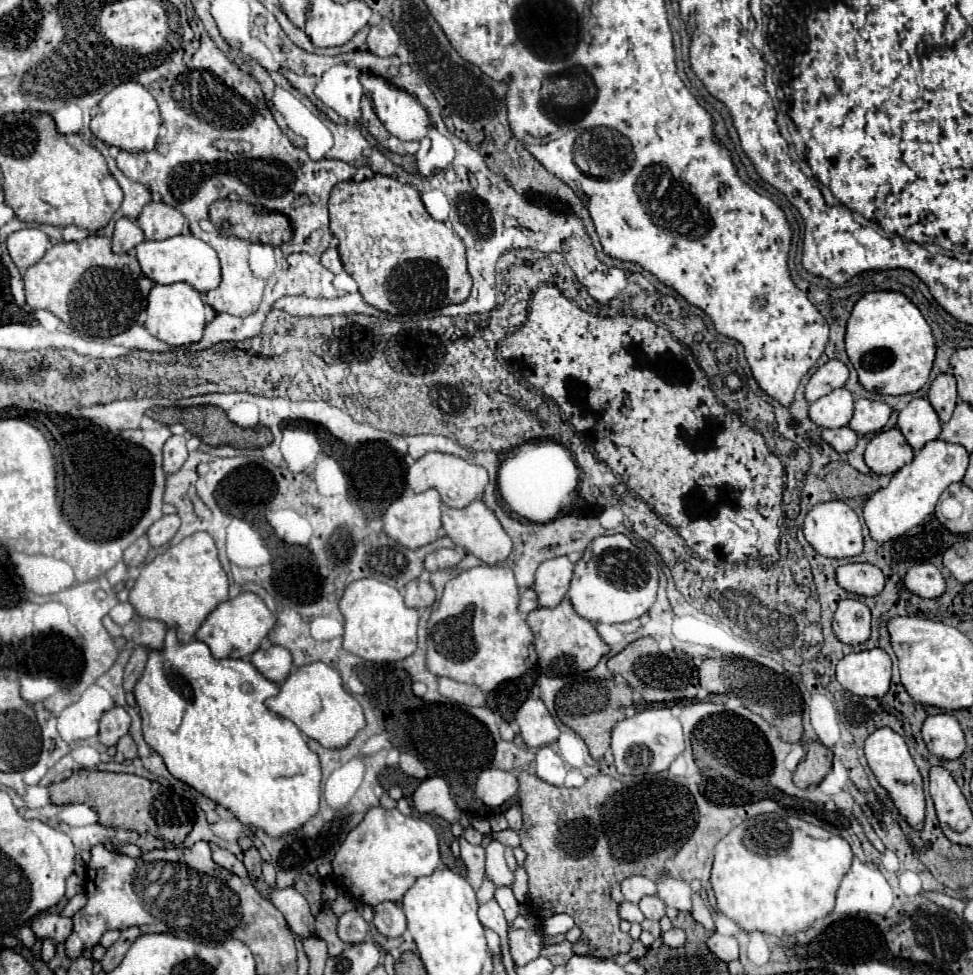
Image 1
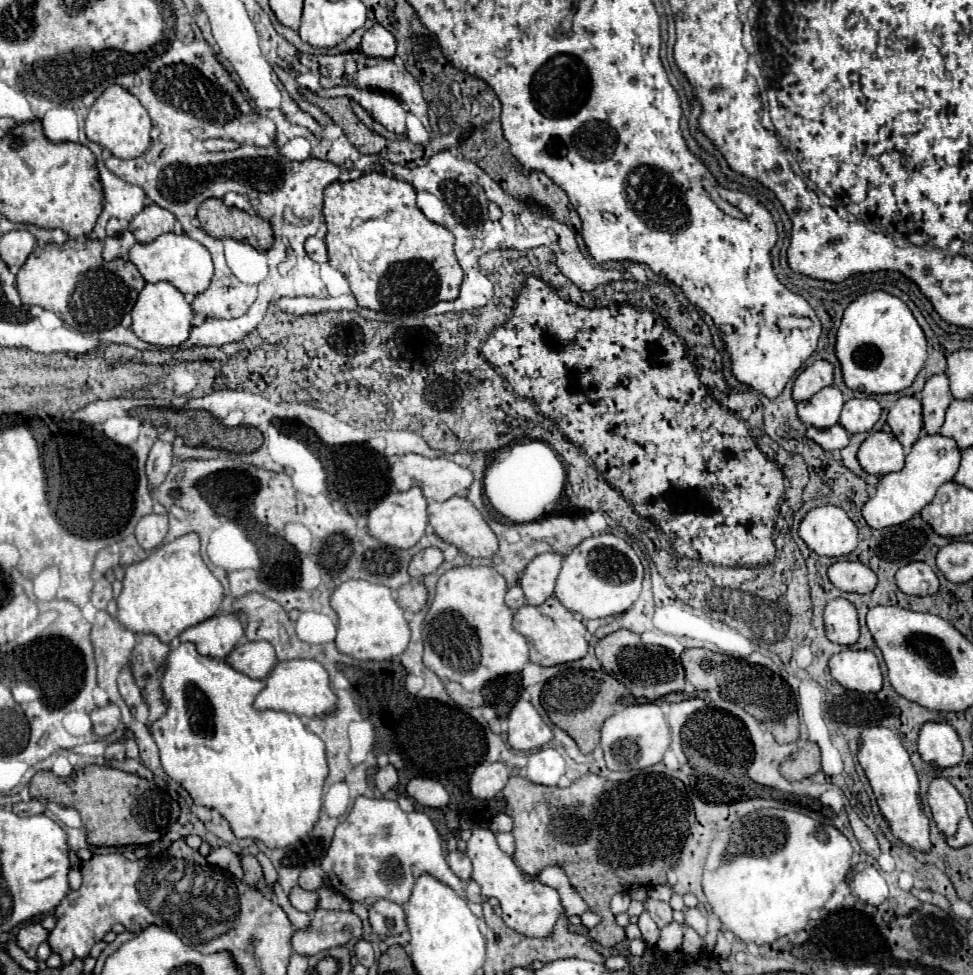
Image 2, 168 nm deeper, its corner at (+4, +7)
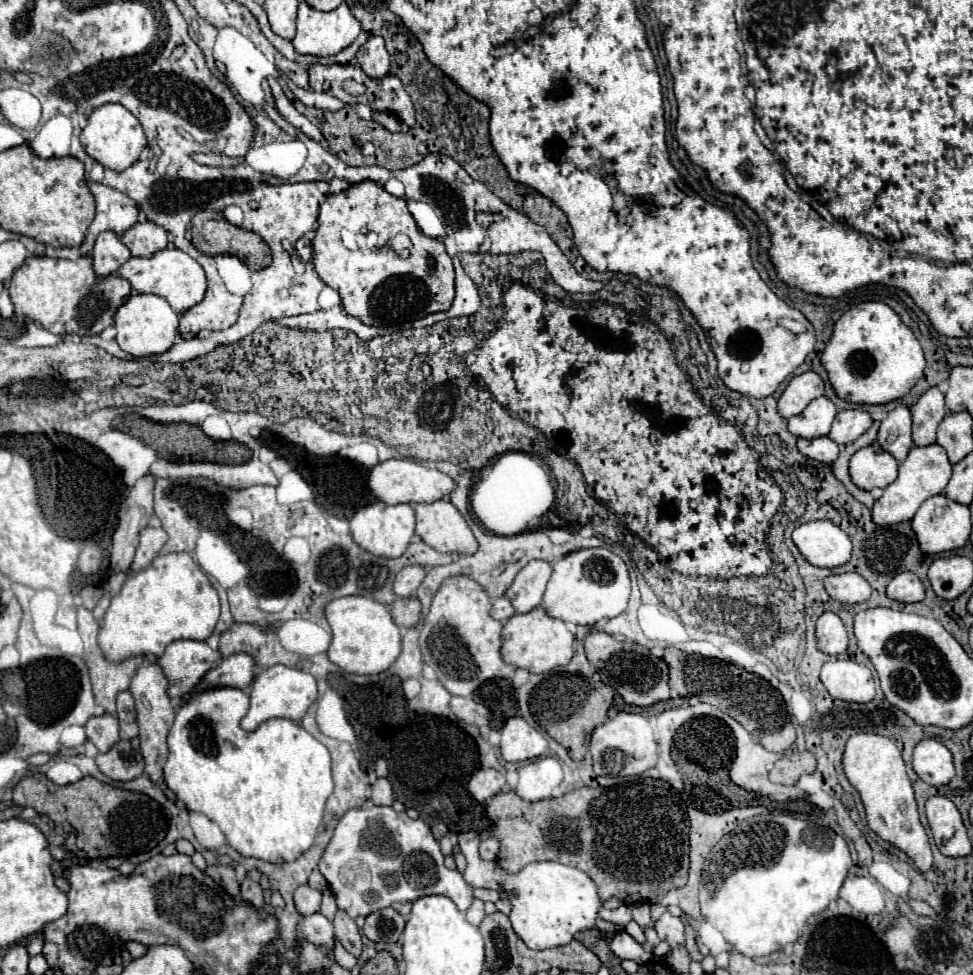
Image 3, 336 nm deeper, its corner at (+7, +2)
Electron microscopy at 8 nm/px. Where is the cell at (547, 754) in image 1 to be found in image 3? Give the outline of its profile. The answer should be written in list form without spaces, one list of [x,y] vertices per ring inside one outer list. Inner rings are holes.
[[[541,757],[519,769],[515,793],[525,801],[541,801],[553,795],[553,789],[563,781],[563,767],[557,757]]]

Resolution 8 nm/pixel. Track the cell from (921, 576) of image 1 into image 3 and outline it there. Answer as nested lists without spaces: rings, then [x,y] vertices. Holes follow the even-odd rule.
[[[899,573],[889,581],[887,597],[903,603],[917,603],[925,597],[925,587],[915,573]]]

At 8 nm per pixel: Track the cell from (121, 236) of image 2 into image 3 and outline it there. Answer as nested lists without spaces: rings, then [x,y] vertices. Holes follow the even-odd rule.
[[[103,231],[93,247],[93,267],[97,277],[107,277],[117,273],[117,269],[129,261],[131,253],[121,243],[121,239],[113,231]]]

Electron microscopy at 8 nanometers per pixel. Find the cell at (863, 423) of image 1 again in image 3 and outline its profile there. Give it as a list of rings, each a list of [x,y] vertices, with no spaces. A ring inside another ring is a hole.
[[[861,409],[839,411],[829,431],[829,439],[833,439],[837,445],[853,443],[857,437],[861,437],[871,427],[871,423],[873,419],[867,411],[861,411]]]

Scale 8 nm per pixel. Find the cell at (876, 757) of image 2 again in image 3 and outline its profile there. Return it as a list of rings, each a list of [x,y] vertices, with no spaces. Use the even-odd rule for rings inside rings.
[[[857,733],[849,737],[843,753],[843,773],[861,795],[869,829],[883,841],[901,849],[909,859],[913,859],[919,871],[927,873],[933,865],[933,855],[927,833],[919,821],[913,787],[905,773],[901,751],[895,747],[895,743],[875,733]]]

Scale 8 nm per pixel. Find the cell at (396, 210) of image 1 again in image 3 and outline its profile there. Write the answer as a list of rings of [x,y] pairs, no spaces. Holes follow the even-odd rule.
[[[361,181],[349,189],[327,195],[319,207],[317,235],[313,243],[313,267],[319,273],[321,281],[333,287],[345,311],[365,325],[373,327],[401,327],[405,323],[417,321],[429,313],[445,311],[453,303],[455,285],[453,285],[453,263],[445,253],[445,245],[437,239],[425,237],[411,217],[407,203],[389,195],[375,181]]]

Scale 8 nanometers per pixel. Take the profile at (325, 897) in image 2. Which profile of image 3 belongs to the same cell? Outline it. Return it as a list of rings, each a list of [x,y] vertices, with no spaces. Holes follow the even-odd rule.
[[[337,911],[335,919],[333,919],[333,927],[335,927],[335,937],[343,943],[343,947],[353,953],[355,957],[361,955],[361,933],[355,925],[355,921],[345,913],[345,911]]]

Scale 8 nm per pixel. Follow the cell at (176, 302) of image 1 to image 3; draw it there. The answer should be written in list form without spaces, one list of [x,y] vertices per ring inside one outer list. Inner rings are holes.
[[[133,293],[121,309],[115,313],[115,329],[117,329],[117,345],[133,355],[133,357],[151,357],[165,353],[177,339],[179,315],[171,309],[171,305],[159,295],[141,295]]]

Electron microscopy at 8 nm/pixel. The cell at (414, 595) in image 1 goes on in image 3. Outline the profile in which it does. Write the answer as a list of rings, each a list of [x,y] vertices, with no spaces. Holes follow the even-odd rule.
[[[397,599],[391,605],[391,617],[397,627],[415,627],[421,619],[419,599]]]

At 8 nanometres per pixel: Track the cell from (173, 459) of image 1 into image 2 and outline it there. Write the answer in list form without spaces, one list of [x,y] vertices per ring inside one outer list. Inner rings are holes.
[[[156,440],[146,462],[146,474],[148,474],[148,484],[150,488],[156,488],[158,484],[164,482],[166,474],[170,472],[174,464],[174,454],[172,454],[172,442]]]

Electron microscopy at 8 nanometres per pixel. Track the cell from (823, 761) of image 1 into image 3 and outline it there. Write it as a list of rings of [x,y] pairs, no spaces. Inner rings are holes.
[[[791,751],[775,761],[775,767],[769,771],[769,779],[781,785],[795,785],[801,775],[813,773],[817,769],[817,759],[809,751]]]

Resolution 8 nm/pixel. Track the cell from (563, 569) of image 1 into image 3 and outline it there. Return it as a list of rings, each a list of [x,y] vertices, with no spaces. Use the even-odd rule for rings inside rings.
[[[529,561],[513,579],[507,589],[507,597],[517,613],[529,613],[541,605],[545,585],[551,577],[551,565],[547,561]]]

